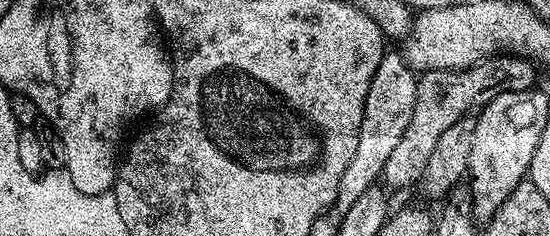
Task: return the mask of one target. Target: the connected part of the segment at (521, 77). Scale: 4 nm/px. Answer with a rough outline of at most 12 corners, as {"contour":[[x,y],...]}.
{"contour":[[512,54],[427,69],[385,162],[389,189],[414,184],[434,142],[502,93],[531,89]]}

